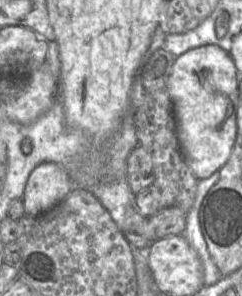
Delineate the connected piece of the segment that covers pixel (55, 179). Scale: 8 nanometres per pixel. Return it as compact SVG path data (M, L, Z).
M43 162L31 172L22 201L25 214L40 215L63 200L74 188L74 184L61 165Z

